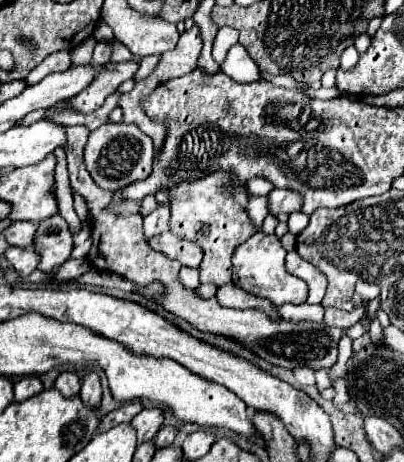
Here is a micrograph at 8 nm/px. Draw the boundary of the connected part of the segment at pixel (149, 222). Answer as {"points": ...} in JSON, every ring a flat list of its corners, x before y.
{"points":[[158,192,156,200,160,206,144,218,144,238,152,240,158,234,164,234,168,230,168,218,170,218,170,196,166,192]]}

